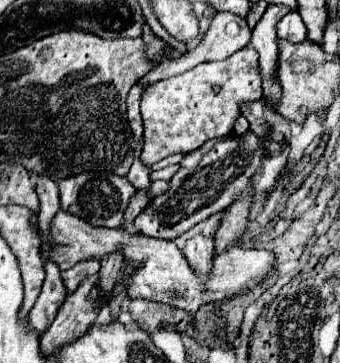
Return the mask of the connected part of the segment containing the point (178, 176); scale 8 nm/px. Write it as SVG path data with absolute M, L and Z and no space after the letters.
M251 131L245 137L237 137L231 133L223 139L211 139L203 143L203 147L183 157L181 169L169 181L171 183L169 191L153 199L151 205L137 215L131 229L137 229L139 233L159 239L179 237L199 221L225 209L225 205L229 205L229 201L237 197L241 189L245 189L255 169L261 167L261 159L263 159L263 149Z

